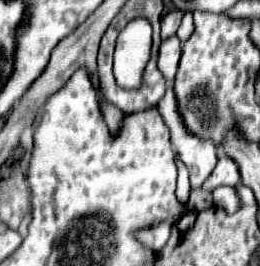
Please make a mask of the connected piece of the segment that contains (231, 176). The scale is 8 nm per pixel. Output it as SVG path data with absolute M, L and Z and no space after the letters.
M220 153L218 155L218 165L214 167L212 175L206 179L202 188L206 191L212 191L220 185L236 185L240 181L240 175L238 175L238 165L234 159L230 159L228 155Z

